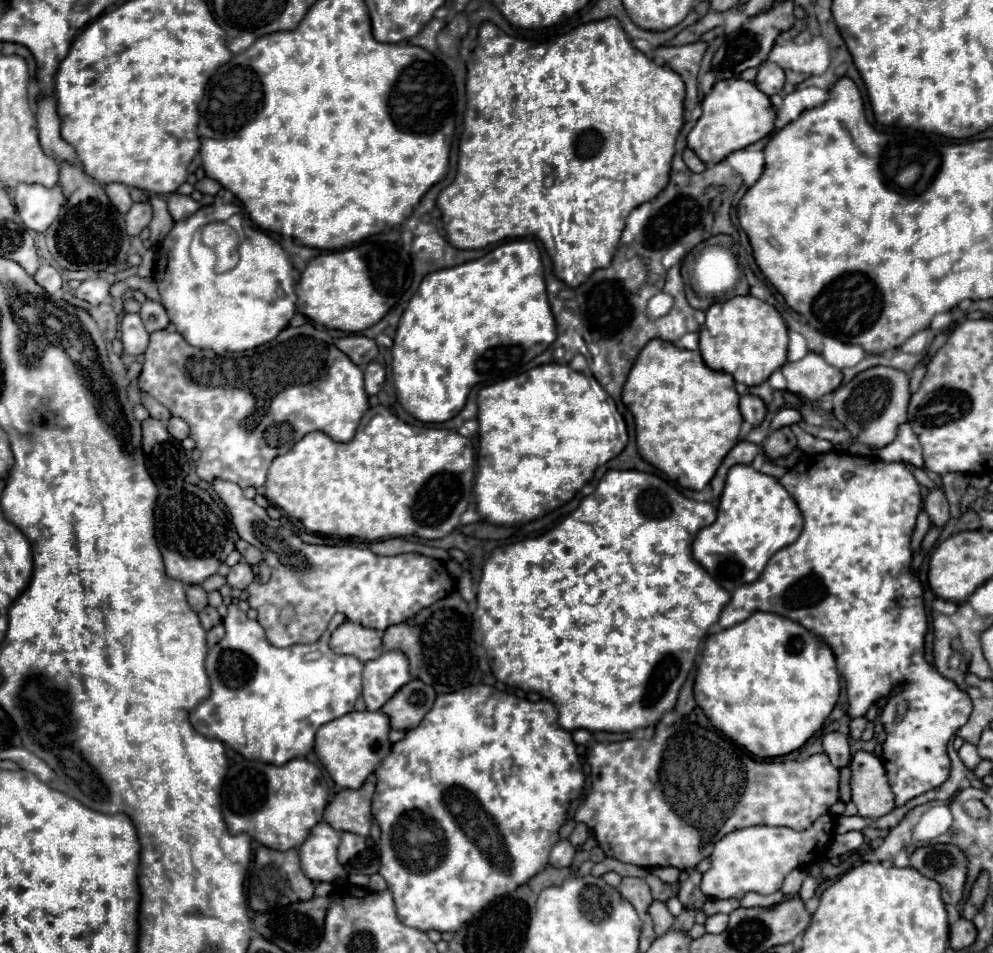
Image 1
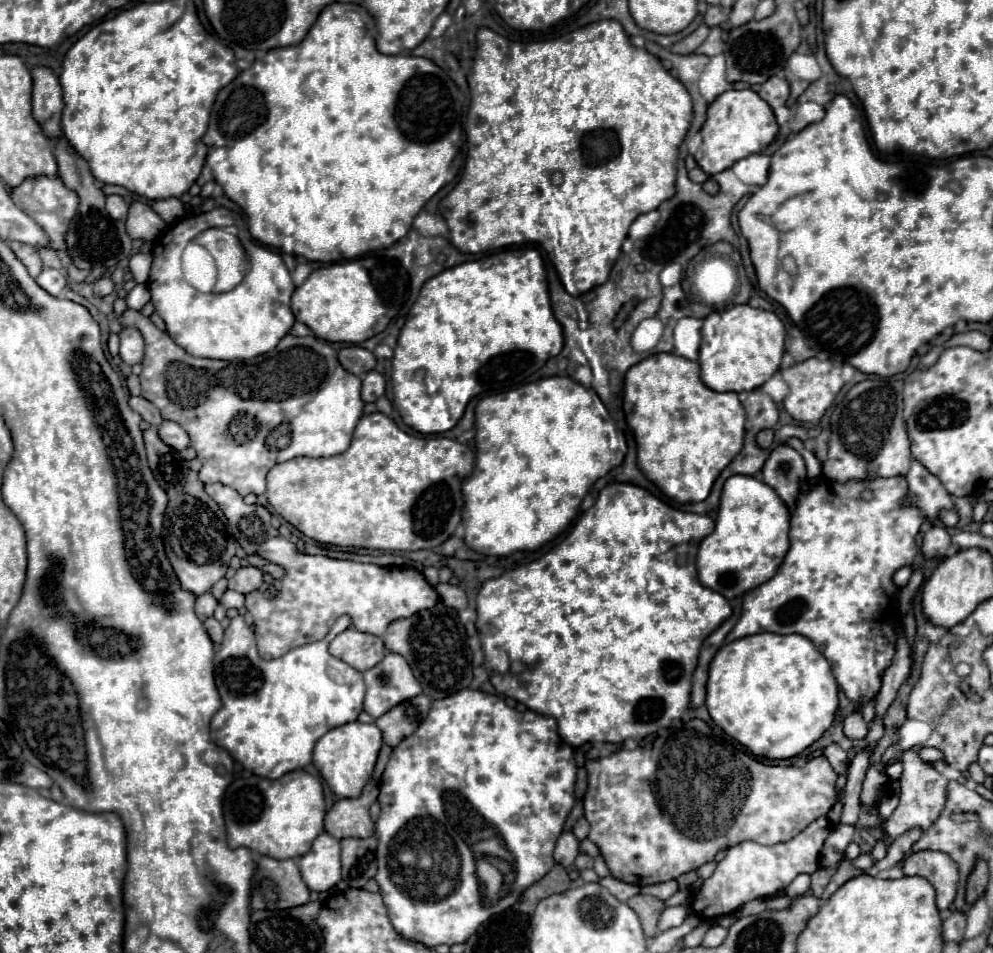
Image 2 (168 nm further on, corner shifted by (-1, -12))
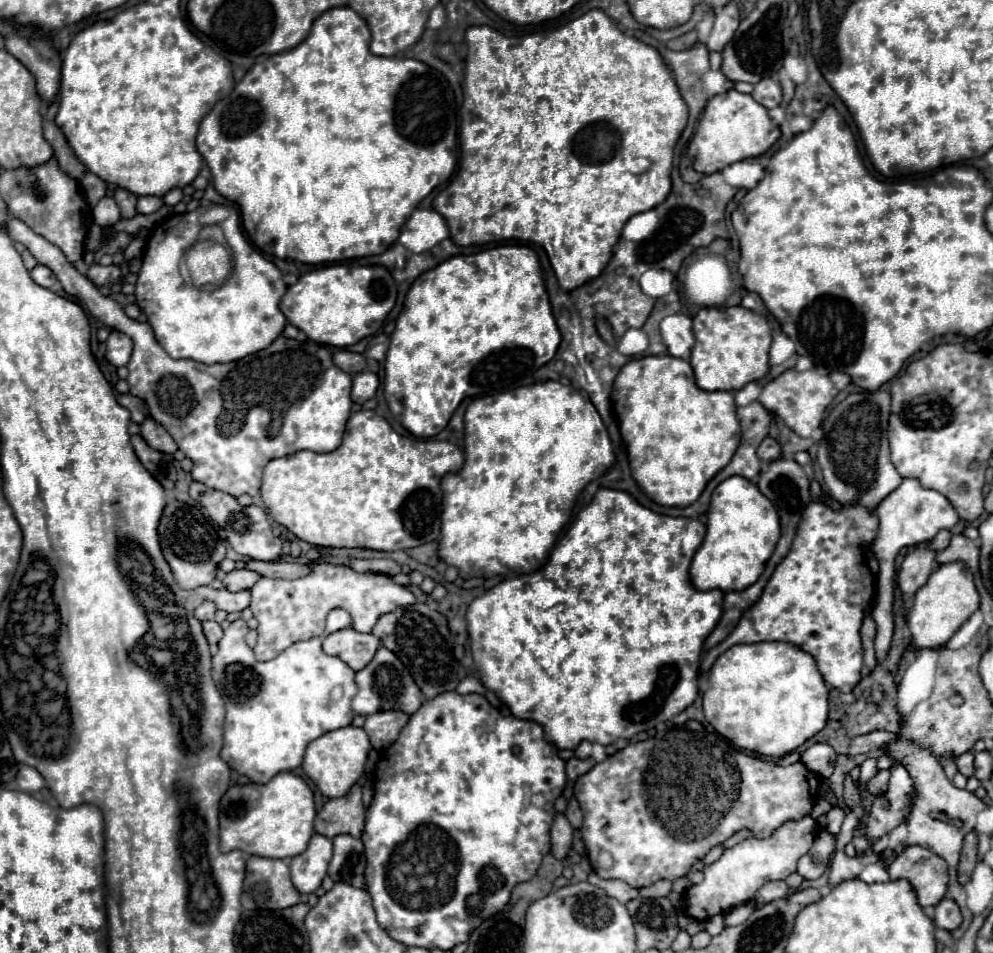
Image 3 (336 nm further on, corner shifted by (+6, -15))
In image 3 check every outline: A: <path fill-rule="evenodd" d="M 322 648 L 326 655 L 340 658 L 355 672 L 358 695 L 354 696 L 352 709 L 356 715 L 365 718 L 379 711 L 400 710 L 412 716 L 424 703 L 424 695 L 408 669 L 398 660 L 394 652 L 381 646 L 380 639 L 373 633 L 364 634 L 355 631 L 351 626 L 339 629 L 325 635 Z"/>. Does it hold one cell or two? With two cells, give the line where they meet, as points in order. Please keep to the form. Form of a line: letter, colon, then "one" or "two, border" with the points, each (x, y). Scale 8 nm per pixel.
A: two, border (380, 645), (373, 654), (373, 657), (355, 672)

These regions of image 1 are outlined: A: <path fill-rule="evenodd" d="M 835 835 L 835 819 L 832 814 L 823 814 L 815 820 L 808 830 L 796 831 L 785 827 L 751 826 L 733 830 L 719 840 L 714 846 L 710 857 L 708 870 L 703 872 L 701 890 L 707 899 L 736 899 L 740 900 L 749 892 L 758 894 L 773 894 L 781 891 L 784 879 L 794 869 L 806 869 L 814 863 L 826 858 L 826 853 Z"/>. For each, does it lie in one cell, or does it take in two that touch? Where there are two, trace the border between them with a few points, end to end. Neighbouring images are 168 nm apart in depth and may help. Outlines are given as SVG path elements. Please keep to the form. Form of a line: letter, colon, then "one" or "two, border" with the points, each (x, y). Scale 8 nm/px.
A: one

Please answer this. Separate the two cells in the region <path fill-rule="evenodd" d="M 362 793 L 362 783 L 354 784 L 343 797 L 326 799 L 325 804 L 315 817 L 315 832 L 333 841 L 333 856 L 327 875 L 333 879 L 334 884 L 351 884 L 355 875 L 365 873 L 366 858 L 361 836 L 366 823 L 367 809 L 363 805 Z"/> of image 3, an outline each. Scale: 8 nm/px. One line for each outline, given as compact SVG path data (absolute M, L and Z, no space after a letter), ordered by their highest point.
M357 783L343 797L326 799L315 817L315 832L331 840L345 834L361 838L367 812L362 793L362 783Z
M348 834L332 838L333 856L330 860L327 875L335 883L351 884L355 875L365 873L366 858L361 838Z

